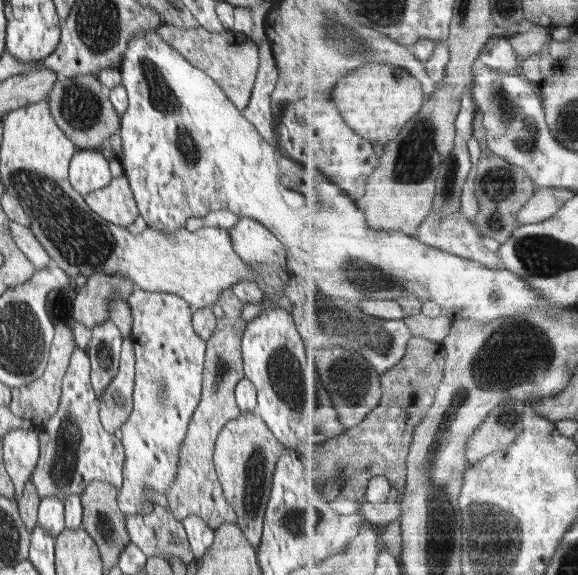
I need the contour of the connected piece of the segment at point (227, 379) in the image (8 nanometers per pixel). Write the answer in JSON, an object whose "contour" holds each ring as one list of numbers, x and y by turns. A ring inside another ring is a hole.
{"contour":[[222,290,218,302,224,316,216,321,216,329,206,342,202,393,199,404,189,421,188,431,180,446,175,482,166,494,171,510,181,519,188,515,201,517,211,528,217,529,226,522,236,522,237,513,227,502,214,467,214,450,220,430,227,422,240,416,236,403,235,387,245,377,242,361,242,336,246,321,240,320,244,302,231,290]]}

